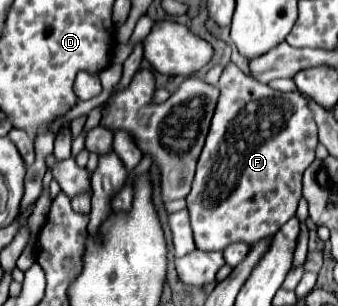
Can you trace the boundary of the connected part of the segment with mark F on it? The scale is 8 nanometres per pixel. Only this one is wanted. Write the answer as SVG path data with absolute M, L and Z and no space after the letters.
M229 64L219 80L219 102L209 126L207 142L197 162L195 180L187 200L191 228L197 250L221 252L231 242L247 242L275 234L289 218L295 216L301 200L301 176L315 158L317 126L307 108L307 100L297 92L277 92Z

